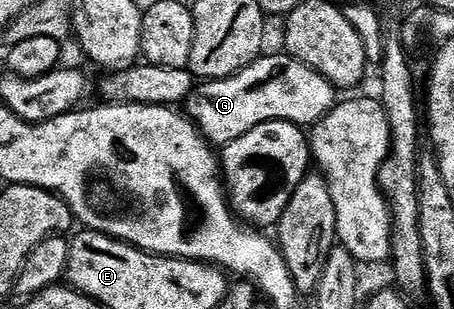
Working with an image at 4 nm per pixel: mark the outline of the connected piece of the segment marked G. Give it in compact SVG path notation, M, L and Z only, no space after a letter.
M262 55L230 78L199 84L186 102L187 116L211 144L227 146L250 129L270 120L290 120L310 127L319 123L338 102L338 91L328 79L291 56Z

